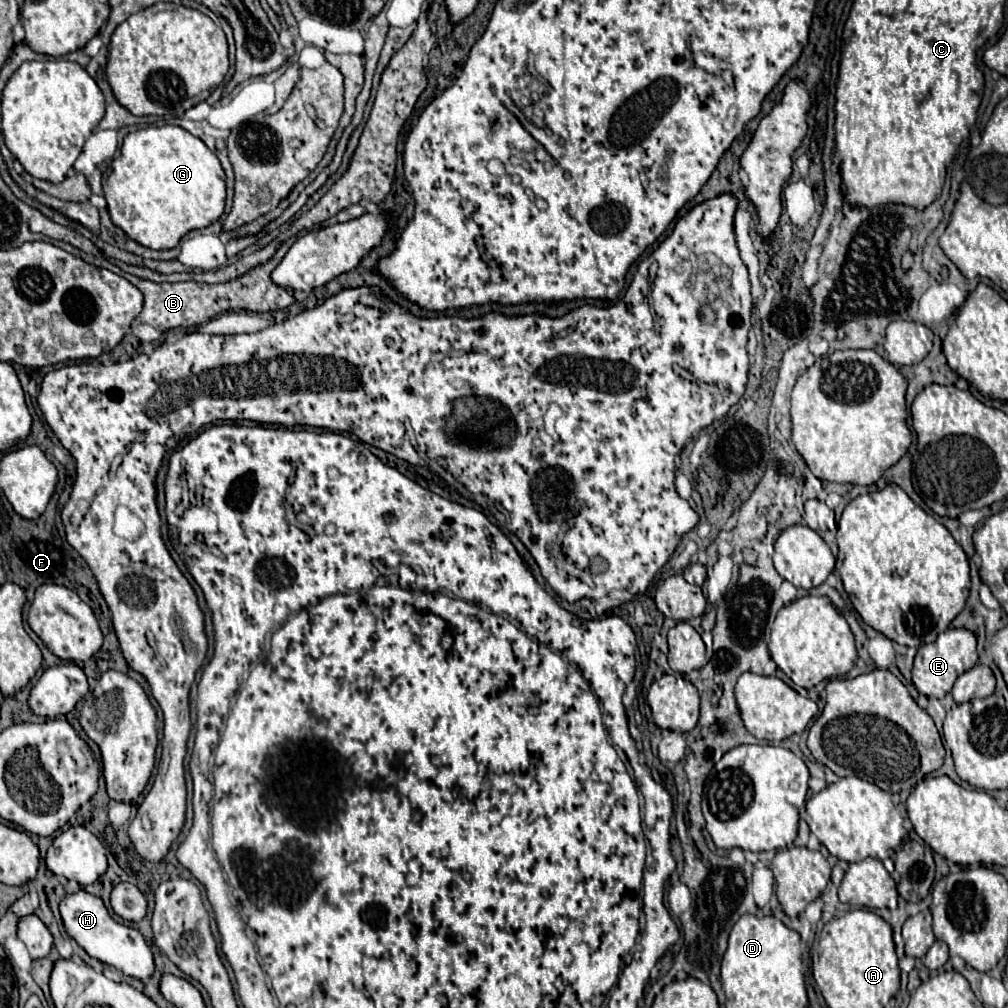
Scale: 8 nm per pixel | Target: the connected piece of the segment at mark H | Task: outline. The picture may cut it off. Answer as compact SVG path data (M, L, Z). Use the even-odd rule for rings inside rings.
M80 889L76 893L70 893L60 901L60 915L62 915L62 921L64 921L66 933L72 939L76 939L78 945L84 947L90 957L96 957L102 963L108 963L108 965L116 967L118 971L122 971L130 977L148 979L154 973L152 951L150 951L148 943L144 941L144 937L140 935L140 931L114 921L100 897L90 895L84 889Z

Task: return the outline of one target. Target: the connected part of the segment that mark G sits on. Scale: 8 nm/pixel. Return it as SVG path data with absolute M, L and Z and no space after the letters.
M176 125L146 127L126 135L120 157L112 161L104 197L114 225L132 241L164 251L176 247L186 233L206 229L222 217L226 203L224 179L218 157L204 141Z

